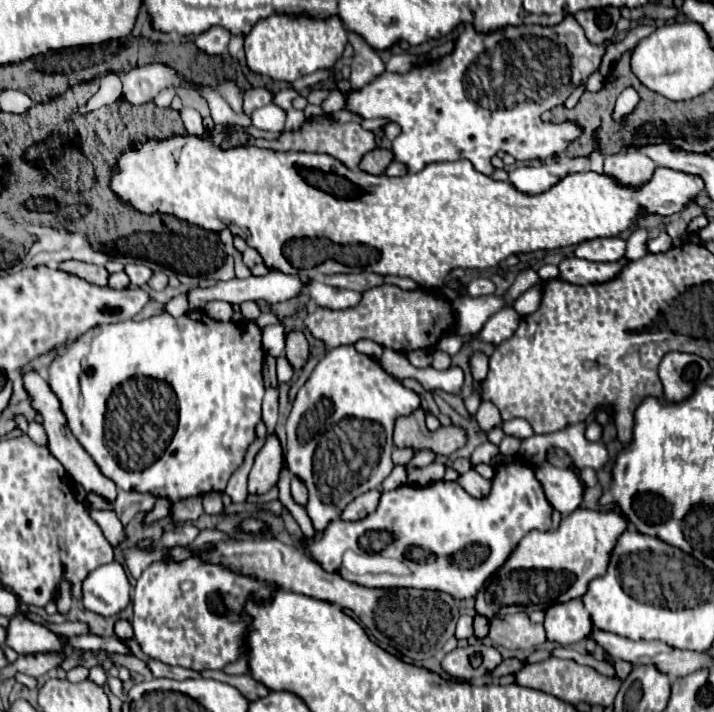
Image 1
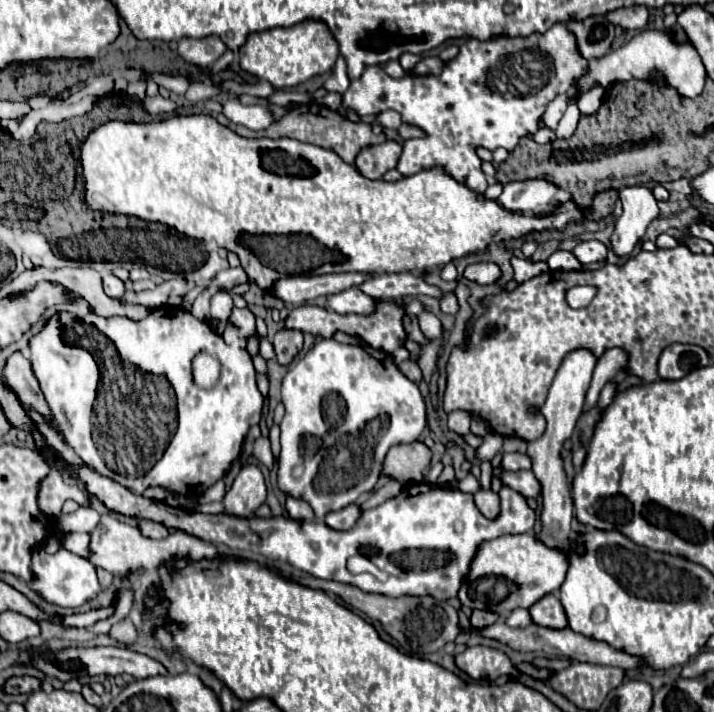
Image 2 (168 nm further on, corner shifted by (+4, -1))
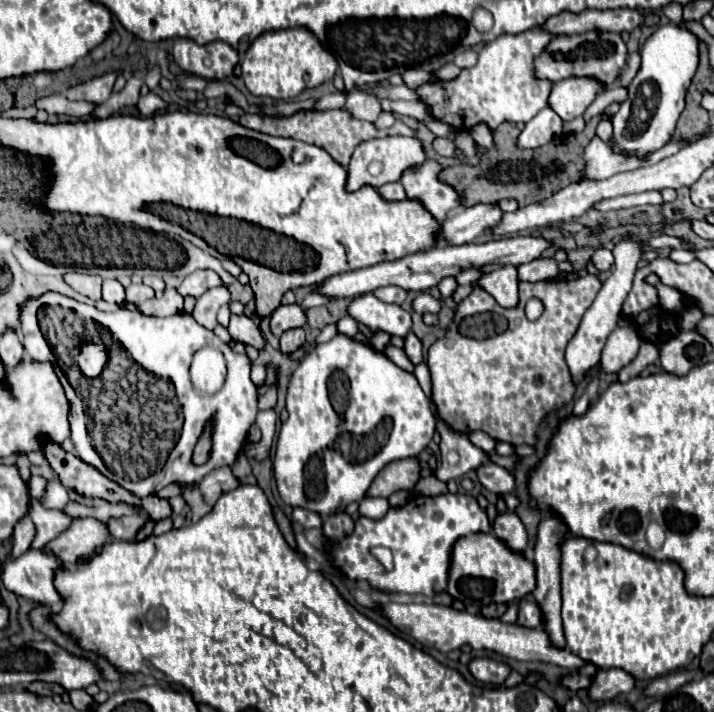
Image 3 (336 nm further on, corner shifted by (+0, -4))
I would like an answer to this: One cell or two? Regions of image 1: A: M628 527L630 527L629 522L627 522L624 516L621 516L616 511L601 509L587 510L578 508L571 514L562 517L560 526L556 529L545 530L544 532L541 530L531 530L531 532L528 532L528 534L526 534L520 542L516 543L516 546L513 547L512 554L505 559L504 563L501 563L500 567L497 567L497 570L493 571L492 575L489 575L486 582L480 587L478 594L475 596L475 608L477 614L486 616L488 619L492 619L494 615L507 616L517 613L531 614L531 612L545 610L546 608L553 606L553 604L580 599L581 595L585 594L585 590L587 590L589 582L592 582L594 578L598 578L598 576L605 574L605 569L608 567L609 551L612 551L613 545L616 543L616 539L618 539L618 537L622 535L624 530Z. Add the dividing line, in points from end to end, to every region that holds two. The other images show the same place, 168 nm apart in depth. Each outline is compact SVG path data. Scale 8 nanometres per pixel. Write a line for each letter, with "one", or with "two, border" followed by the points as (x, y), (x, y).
A: one

